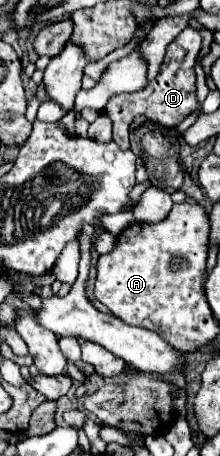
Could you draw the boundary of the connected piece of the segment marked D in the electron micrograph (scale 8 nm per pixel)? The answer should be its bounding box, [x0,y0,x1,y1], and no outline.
[102,26,202,150]

